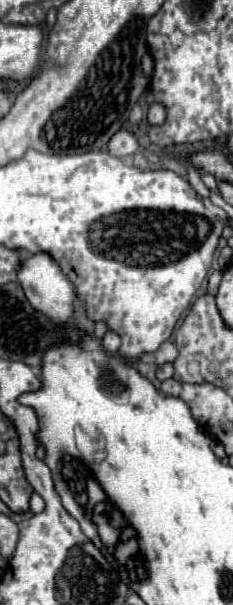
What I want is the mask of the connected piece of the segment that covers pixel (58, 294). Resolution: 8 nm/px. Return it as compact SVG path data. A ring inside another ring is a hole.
M37 253L27 257L17 273L17 281L21 283L29 303L37 309L43 311L45 315L51 315L51 319L59 319L59 323L67 323L67 319L73 315L73 301L75 301L75 289L71 281L59 271L59 265L47 255L47 253Z

